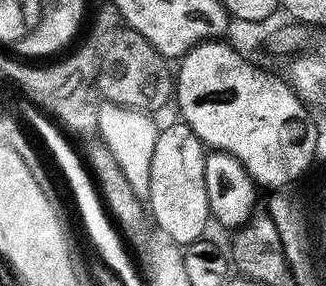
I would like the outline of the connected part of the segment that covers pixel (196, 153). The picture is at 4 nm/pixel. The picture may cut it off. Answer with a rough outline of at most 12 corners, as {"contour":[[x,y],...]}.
{"contour":[[184,121],[157,132],[147,207],[166,240],[210,226],[207,148]]}

